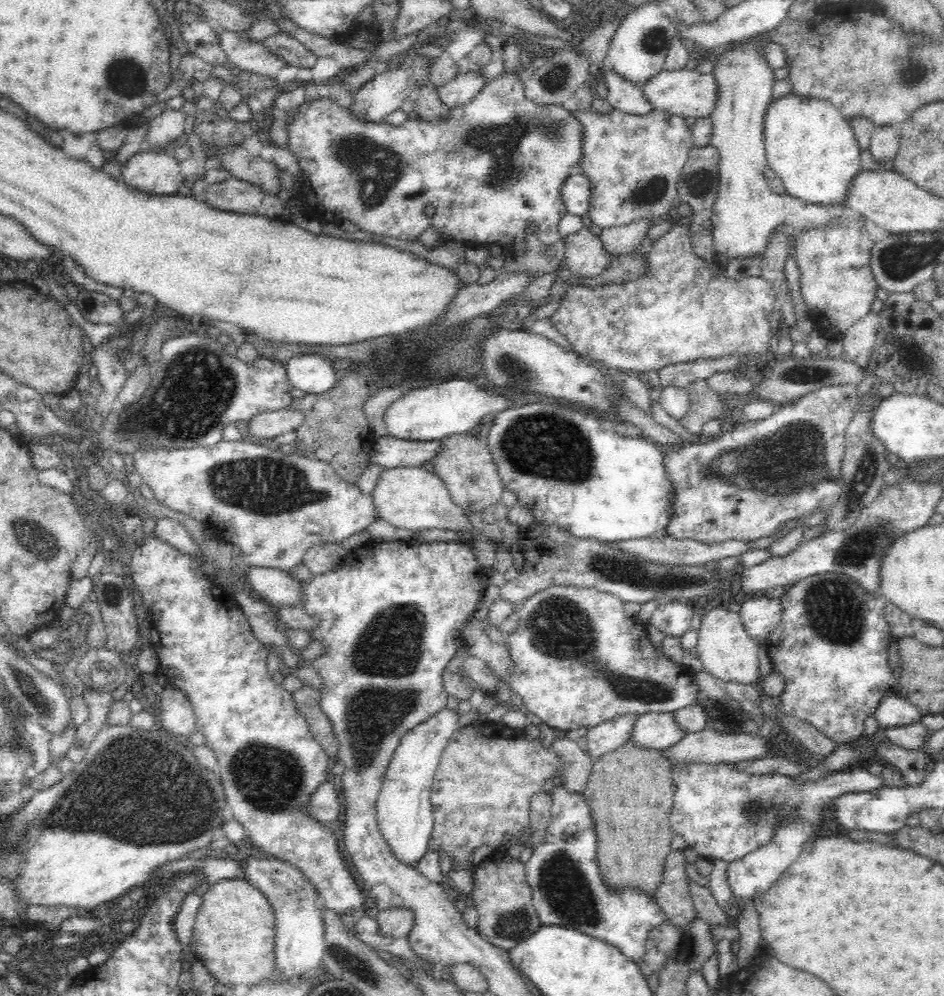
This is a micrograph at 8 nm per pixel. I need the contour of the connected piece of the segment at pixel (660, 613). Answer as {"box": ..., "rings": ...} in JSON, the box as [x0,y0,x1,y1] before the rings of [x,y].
{"box":[650,600,693,636],"rings":[[[685,600],[668,601],[658,605],[650,622],[664,633],[664,636],[681,636],[690,628],[693,610]]]}

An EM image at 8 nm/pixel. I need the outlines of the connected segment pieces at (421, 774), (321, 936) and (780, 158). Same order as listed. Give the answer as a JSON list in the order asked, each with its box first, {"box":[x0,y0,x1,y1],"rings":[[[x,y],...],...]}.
[{"box":[375,707,459,869],"rings":[[[447,707],[416,725],[401,739],[386,770],[375,804],[375,828],[391,856],[407,868],[416,869],[418,862],[421,862],[428,851],[435,822],[430,799],[433,781],[440,756],[454,732],[459,729],[458,718],[458,711]]]},{"box":[246,855,326,979],"rings":[[[267,855],[261,858],[248,856],[246,872],[246,881],[266,895],[275,914],[275,975],[280,974],[278,979],[322,969],[326,934],[322,914],[326,908],[316,902],[318,890],[315,885],[303,874],[300,867]]]},{"box":[764,94,862,206],"rings":[[[790,94],[771,102],[764,138],[767,164],[783,182],[786,194],[822,206],[845,203],[854,178],[862,171],[862,149],[850,122],[828,101]]]}]

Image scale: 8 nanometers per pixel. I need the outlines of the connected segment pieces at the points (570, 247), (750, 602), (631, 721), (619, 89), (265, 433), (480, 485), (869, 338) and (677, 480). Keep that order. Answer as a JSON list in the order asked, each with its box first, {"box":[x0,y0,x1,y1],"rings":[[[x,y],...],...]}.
[{"box":[564,226,618,277],"rings":[[[583,226],[578,232],[569,234],[564,238],[564,242],[566,266],[576,277],[601,276],[610,267],[615,258],[618,258],[618,256],[614,256],[608,251],[606,245],[602,244],[600,232],[591,227]]]},{"box":[739,594,782,645],"rings":[[[752,594],[744,600],[739,615],[746,631],[760,645],[768,643],[768,635],[781,621],[782,599]]]},{"box":[578,713,640,760],"rings":[[[626,713],[616,715],[602,724],[594,726],[578,741],[578,745],[594,760],[602,754],[622,746],[631,738],[634,724],[638,722],[640,713]]]},{"box":[599,70,654,116],"rings":[[[606,70],[599,76],[606,83],[607,100],[614,109],[634,116],[646,116],[654,109],[652,101],[646,97],[642,87],[634,86],[631,82],[623,80],[621,76],[614,73],[614,70]]]},{"box":[245,409,305,441],"rings":[[[281,409],[276,411],[262,412],[245,426],[248,432],[255,437],[256,441],[269,441],[275,436],[296,431],[302,426],[305,414],[302,410]]]},{"box":[431,434,505,514],"rings":[[[473,434],[446,436],[442,438],[442,443],[444,443],[444,454],[431,461],[434,464],[434,472],[446,481],[454,503],[458,503],[464,510],[469,508],[472,512],[482,514],[487,506],[501,498],[505,488],[488,443],[478,440]]]},{"box":[840,311,880,369],"rings":[[[871,311],[850,326],[843,335],[840,335],[842,354],[847,361],[853,362],[863,369],[868,368],[868,362],[877,340],[876,332],[880,327],[879,318],[879,313]]]},{"box":[662,385,860,544],"rings":[[[832,385],[821,386],[816,390],[810,391],[808,394],[800,398],[782,403],[776,406],[774,412],[770,416],[757,421],[746,421],[745,423],[735,424],[727,427],[720,438],[703,444],[684,444],[679,450],[664,453],[664,467],[666,467],[666,475],[668,479],[674,483],[676,487],[676,505],[672,508],[672,520],[668,524],[668,528],[662,534],[672,535],[674,538],[698,540],[705,544],[720,544],[724,540],[748,540],[755,541],[762,536],[772,535],[783,523],[794,519],[803,519],[809,515],[819,512],[828,511],[834,508],[842,496],[844,490],[844,477],[842,477],[842,469],[840,469],[842,458],[844,458],[845,430],[847,429],[850,419],[858,408],[860,397],[856,385]]]}]

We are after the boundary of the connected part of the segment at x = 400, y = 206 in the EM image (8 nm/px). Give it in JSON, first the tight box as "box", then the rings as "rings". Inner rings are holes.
{"box":[268,70,584,255],"rings":[[[510,70],[507,74],[502,73],[494,80],[489,80],[487,83],[468,101],[458,103],[454,106],[447,107],[447,111],[436,120],[422,117],[416,120],[406,119],[401,125],[391,125],[386,122],[380,124],[363,124],[359,120],[354,120],[351,114],[336,104],[330,98],[319,97],[316,100],[304,101],[296,110],[293,120],[286,123],[286,110],[280,110],[276,107],[275,101],[268,105],[270,116],[274,122],[281,123],[288,131],[288,148],[298,160],[301,174],[304,178],[302,188],[300,190],[300,207],[306,215],[316,218],[322,222],[332,222],[340,224],[345,221],[356,224],[358,228],[366,233],[389,236],[397,239],[413,241],[418,239],[420,234],[434,226],[444,241],[464,242],[490,242],[492,245],[508,244],[513,246],[517,254],[523,255],[526,253],[525,240],[526,232],[532,230],[536,234],[539,242],[550,246],[556,244],[561,238],[559,233],[560,219],[567,213],[566,203],[562,200],[562,186],[566,182],[566,178],[575,172],[578,167],[584,151],[584,123],[582,119],[578,119],[576,109],[569,104],[564,103],[538,103],[534,99],[526,97],[526,89],[524,82],[516,70]],[[427,205],[434,205],[435,212],[432,217],[424,213]]]}

